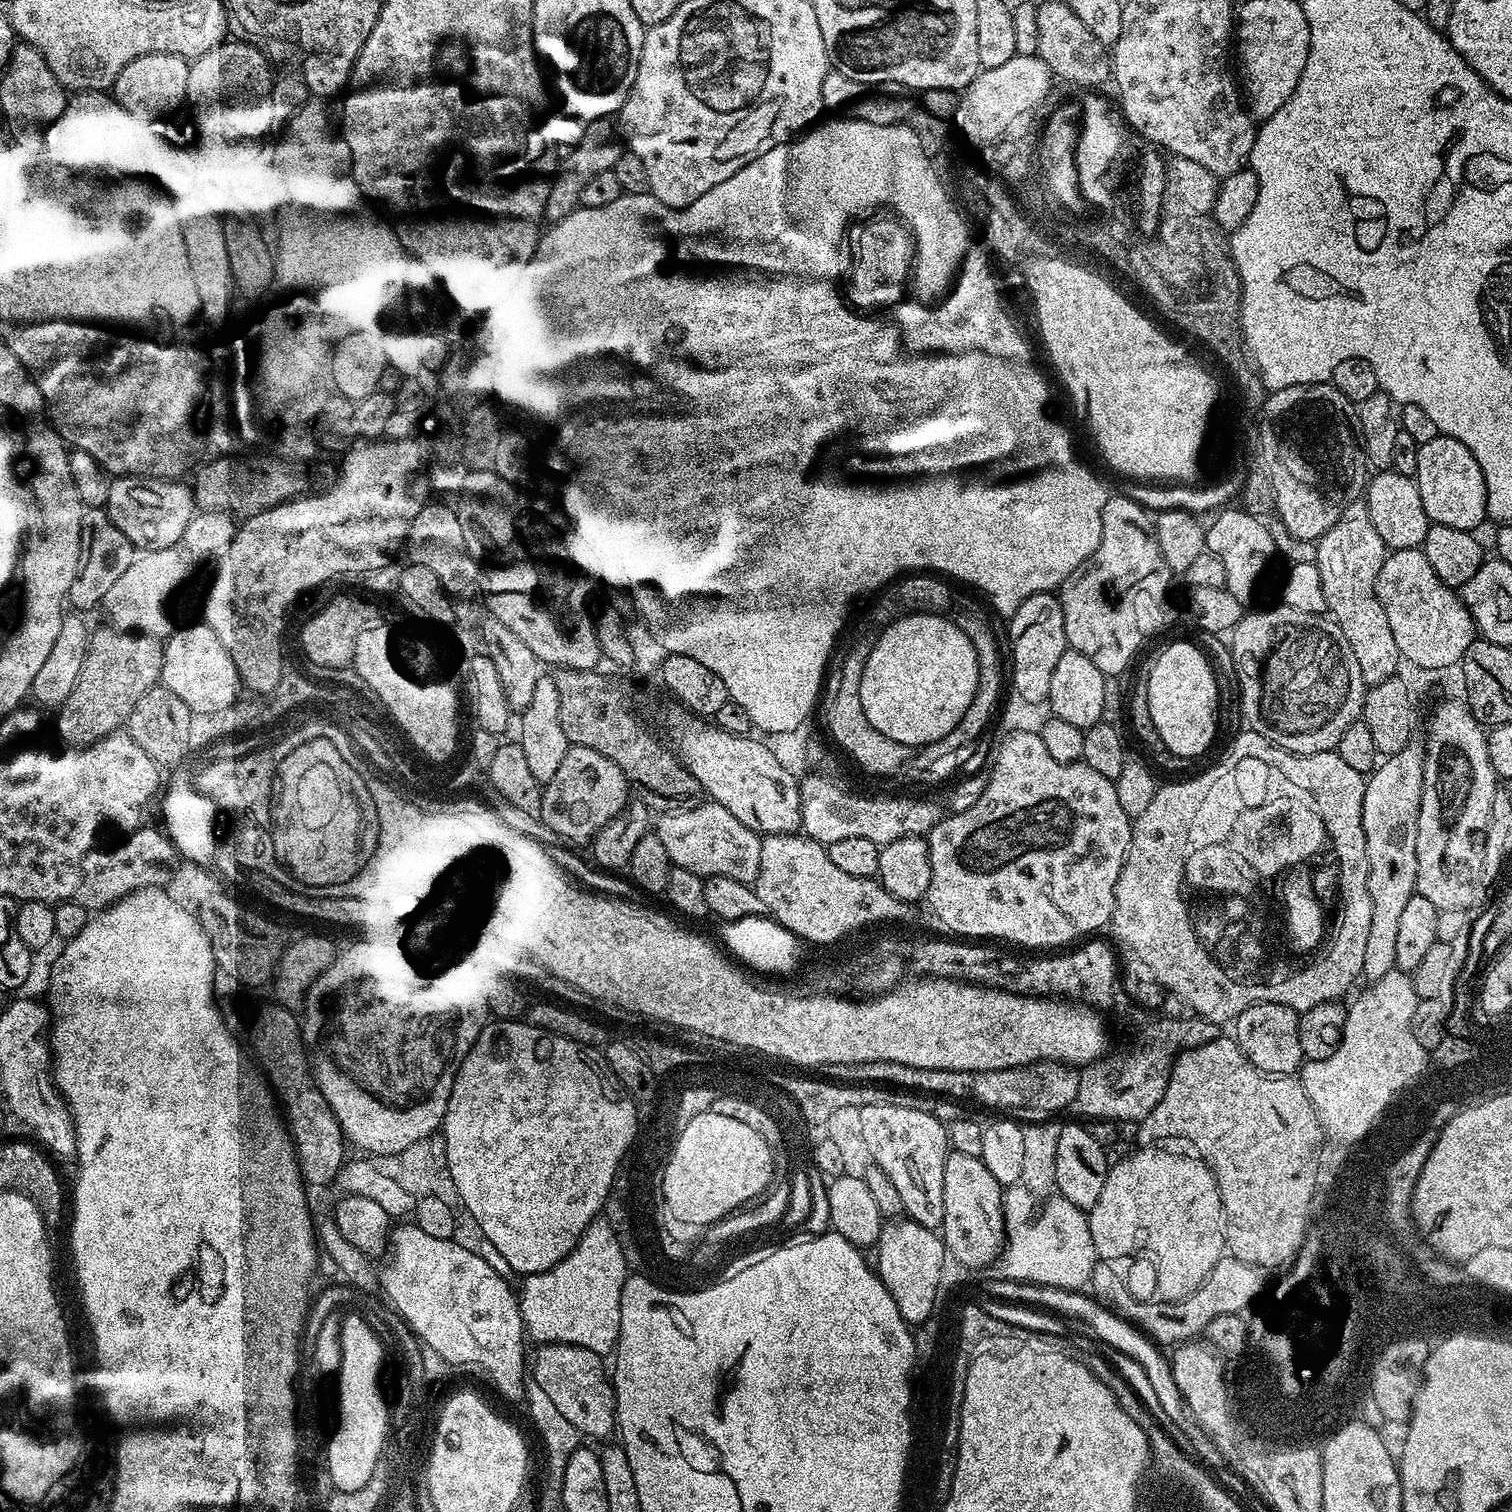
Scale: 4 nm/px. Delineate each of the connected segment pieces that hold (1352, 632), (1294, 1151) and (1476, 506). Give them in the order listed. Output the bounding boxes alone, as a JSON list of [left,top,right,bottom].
[[1314,502,1402,685],[1142,1038,1320,1270],[1415,434,1488,531]]

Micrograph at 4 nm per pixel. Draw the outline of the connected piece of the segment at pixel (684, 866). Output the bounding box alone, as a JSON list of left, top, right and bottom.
[654,803,762,885]

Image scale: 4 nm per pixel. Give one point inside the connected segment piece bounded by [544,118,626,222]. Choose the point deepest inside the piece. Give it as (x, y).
(601, 146)

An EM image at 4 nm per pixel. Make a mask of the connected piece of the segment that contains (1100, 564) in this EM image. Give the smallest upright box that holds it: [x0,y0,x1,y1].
[1058,494,1174,678]

